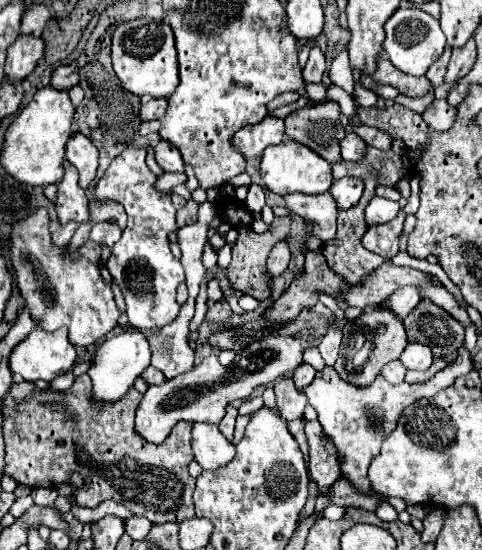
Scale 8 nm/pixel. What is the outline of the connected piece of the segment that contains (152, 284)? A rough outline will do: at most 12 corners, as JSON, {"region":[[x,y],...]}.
{"region":[[127,146],[95,184],[127,228],[107,268],[129,326],[179,314],[181,262],[171,194],[155,188],[147,150]]}

